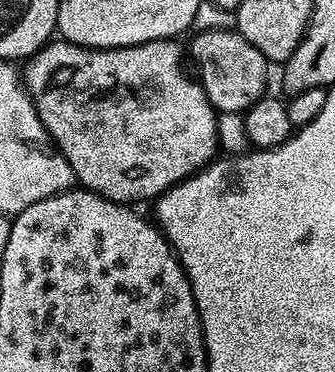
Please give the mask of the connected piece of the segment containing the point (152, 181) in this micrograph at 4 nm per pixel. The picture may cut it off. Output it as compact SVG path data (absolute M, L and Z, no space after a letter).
M55 39L44 45L42 49L38 49L26 62L27 70L24 68L21 76L27 86L27 92L31 95L31 102L35 105L41 123L49 131L56 149L67 160L69 167L75 173L76 182L82 188L89 189L93 193L100 193L102 197L110 201L136 203L135 201L149 200L150 202L152 199L159 198L167 189L173 188L187 177L192 177L194 173L198 173L199 170L216 160L219 149L217 111L209 103L198 80L191 78L190 81L187 78L187 73L183 70L183 53L179 50L179 44L178 40L172 39L170 41L150 41L120 49L86 49L62 39Z

